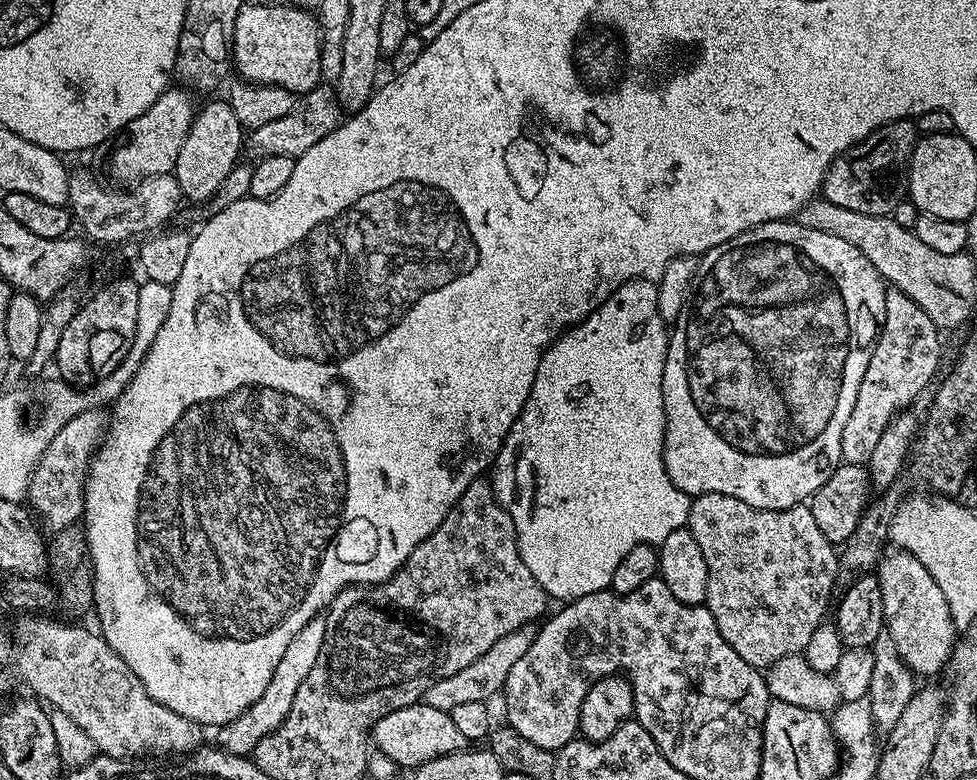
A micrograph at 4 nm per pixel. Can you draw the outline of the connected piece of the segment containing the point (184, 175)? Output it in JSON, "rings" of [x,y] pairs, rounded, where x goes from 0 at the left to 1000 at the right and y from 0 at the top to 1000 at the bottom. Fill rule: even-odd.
{"rings":[[[232,127],[217,128],[210,138],[206,137],[198,151],[190,182],[186,182],[186,192],[182,196],[178,224],[184,240],[185,253],[189,258],[215,255],[232,233],[233,224],[236,223],[237,214],[246,200],[246,185],[248,190],[251,179],[251,165],[247,164],[244,151],[240,151],[240,141],[233,135]]]}

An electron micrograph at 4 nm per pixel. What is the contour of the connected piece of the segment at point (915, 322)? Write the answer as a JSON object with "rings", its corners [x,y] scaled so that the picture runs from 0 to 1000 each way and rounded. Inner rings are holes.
{"rings":[[[910,368],[905,381],[907,403],[901,419],[901,432],[893,446],[890,469],[886,469],[886,479],[882,479],[882,495],[878,495],[874,526],[870,526],[870,537],[862,551],[860,587],[865,595],[887,596],[907,546],[911,546],[918,531],[934,522],[933,517],[945,505],[946,496],[959,486],[958,476],[962,472],[964,426],[952,403],[948,403],[936,382],[923,377],[923,372],[918,369]]]}

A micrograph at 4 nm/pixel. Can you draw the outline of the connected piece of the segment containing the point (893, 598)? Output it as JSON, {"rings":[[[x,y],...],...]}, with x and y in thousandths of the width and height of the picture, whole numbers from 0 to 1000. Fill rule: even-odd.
{"rings":[[[906,706],[895,737],[903,751],[907,808],[911,818],[915,818],[919,838],[923,838],[927,854],[939,868],[956,865],[965,851],[967,855],[971,850],[974,829],[981,819],[968,762],[964,762],[960,746],[952,741],[952,731],[929,708]]]}

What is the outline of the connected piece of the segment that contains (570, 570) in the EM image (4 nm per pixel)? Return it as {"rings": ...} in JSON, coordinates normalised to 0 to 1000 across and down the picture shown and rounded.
{"rings":[[[642,359],[619,390],[612,392],[599,410],[594,412],[593,415],[570,431],[569,435],[566,436],[565,442],[559,447],[556,459],[551,464],[551,474],[547,479],[547,490],[545,491],[542,505],[536,517],[536,524],[530,531],[526,546],[518,556],[516,569],[512,573],[512,579],[508,583],[507,591],[502,601],[502,619],[504,627],[510,638],[510,644],[518,654],[518,659],[522,659],[522,664],[526,669],[528,694],[530,695],[530,705],[532,706],[534,721],[538,721],[538,727],[542,731],[542,736],[547,736],[547,741],[551,741],[551,751],[555,751],[557,760],[566,771],[573,769],[572,772],[584,772],[596,767],[600,762],[619,758],[619,755],[625,750],[626,742],[628,741],[628,726],[633,726],[633,721],[637,721],[637,715],[641,715],[641,710],[645,710],[645,705],[649,705],[649,700],[653,700],[654,697],[673,700],[684,686],[690,685],[690,679],[694,679],[703,673],[709,637],[703,636],[698,628],[694,628],[690,623],[690,618],[686,618],[686,613],[682,608],[682,597],[680,596],[680,547],[682,546],[682,536],[680,535],[680,512],[678,510],[678,479],[682,469],[685,429],[686,426],[682,419],[682,413],[673,397],[673,372],[671,371],[671,364],[665,359]]]}

